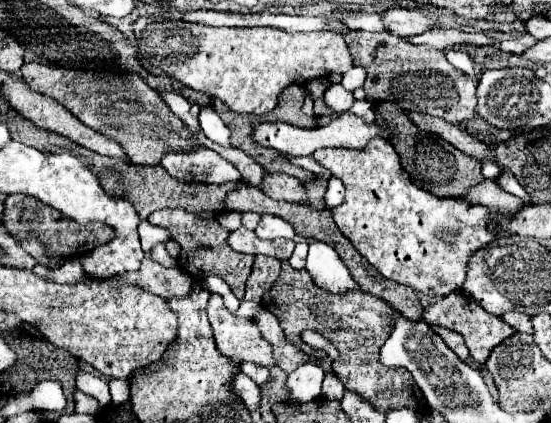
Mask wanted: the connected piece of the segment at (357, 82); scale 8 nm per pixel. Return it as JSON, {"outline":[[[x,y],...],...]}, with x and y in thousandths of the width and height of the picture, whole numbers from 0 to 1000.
{"outline":[[[641,156],[637,165],[630,165],[630,175],[623,175],[623,189],[619,189],[626,213],[633,217],[641,217],[644,208],[655,208],[659,194],[662,194],[662,165],[652,156]]]}

